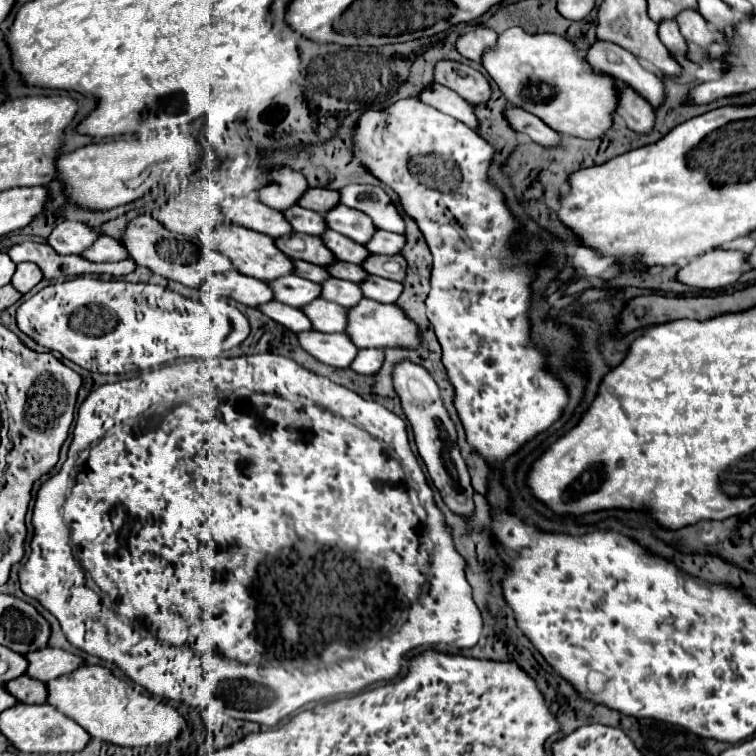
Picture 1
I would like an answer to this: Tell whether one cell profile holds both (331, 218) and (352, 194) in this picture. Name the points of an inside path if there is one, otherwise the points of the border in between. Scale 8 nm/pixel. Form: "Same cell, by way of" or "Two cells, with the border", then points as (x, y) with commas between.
Two cells, with the border (339, 204), (363, 211), (372, 220), (377, 230)

